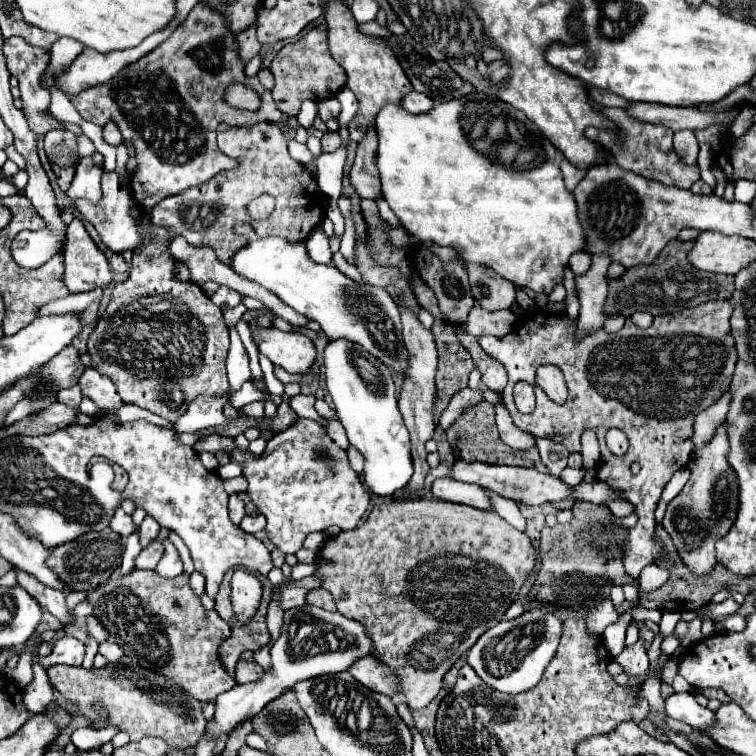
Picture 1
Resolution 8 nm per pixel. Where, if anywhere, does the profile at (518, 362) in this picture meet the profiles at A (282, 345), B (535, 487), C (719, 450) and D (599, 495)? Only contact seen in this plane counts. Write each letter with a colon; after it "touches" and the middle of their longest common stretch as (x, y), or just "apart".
A: apart
B: apart
C: touches (690, 458)
D: touches (608, 487)

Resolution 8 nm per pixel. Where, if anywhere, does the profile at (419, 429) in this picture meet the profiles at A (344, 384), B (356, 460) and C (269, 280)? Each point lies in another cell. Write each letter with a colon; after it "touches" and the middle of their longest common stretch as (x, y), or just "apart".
A: touches (409, 441)
B: apart
C: touches (401, 333)

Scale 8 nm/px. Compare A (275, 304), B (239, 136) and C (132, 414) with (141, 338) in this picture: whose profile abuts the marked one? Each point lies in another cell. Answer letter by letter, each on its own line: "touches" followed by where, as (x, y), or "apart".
A: touches (170, 250)
B: touches (164, 226)
C: touches (150, 411)

